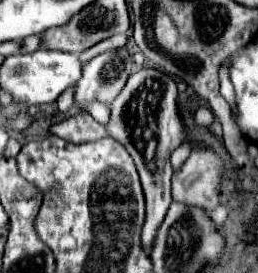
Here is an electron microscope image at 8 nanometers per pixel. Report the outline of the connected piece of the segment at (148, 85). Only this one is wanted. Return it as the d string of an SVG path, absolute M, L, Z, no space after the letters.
M144 68L144 70L134 72L128 78L124 90L114 100L114 104L108 104L110 120L106 124L106 132L114 140L118 140L128 150L128 154L134 158L134 164L138 168L140 182L144 188L144 196L146 196L146 222L144 222L144 230L142 230L144 252L150 252L150 244L154 242L156 230L172 202L170 154L174 148L178 148L184 142L184 132L182 132L180 116L178 116L176 98L178 98L176 82L168 74Z

